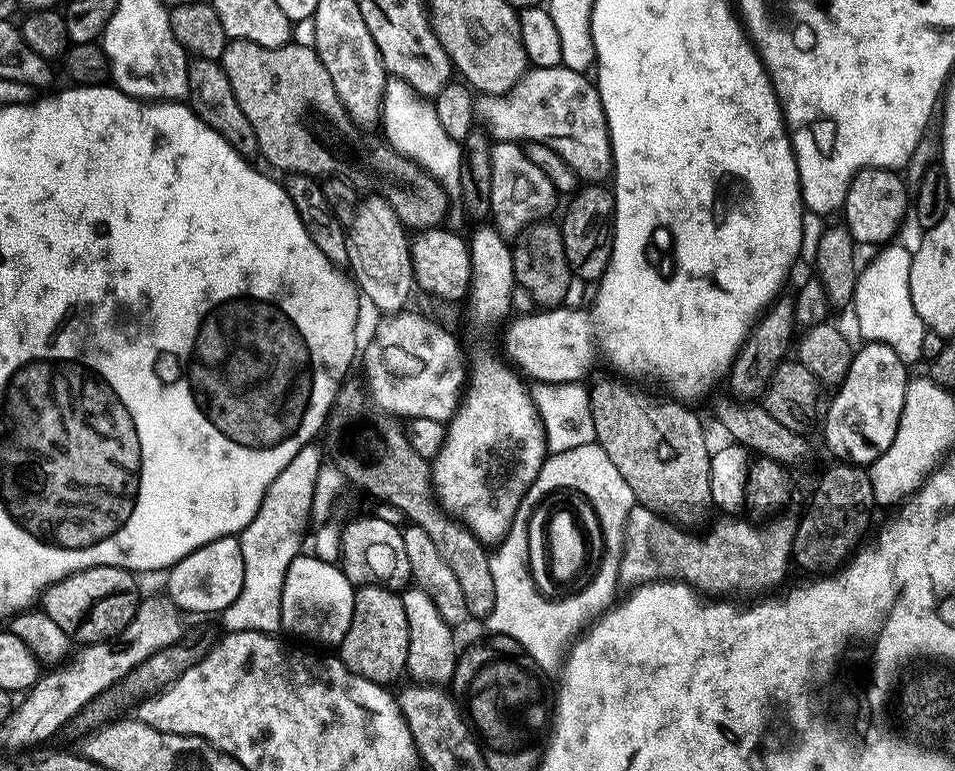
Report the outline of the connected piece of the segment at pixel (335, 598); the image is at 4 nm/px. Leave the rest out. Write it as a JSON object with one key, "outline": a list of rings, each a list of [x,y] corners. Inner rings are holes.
{"outline":[[[312,554],[298,555],[291,560],[283,580],[281,627],[298,636],[312,636],[324,644],[338,646],[353,617],[354,596],[355,587],[346,579],[341,567]]]}

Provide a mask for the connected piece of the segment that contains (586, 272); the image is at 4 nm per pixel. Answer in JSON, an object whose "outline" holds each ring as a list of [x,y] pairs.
{"outline":[[[588,182],[571,197],[564,220],[559,221],[560,233],[564,239],[564,249],[568,266],[573,277],[599,281],[604,267],[608,265],[608,254],[612,251],[612,233],[616,214],[616,197],[611,187],[603,188],[600,182]]]}

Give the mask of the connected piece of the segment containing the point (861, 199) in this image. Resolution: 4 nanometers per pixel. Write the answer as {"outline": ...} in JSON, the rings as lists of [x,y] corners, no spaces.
{"outline":[[[863,168],[852,179],[844,199],[842,215],[852,239],[857,245],[876,244],[884,246],[893,239],[900,228],[904,215],[910,212],[910,192],[905,181],[891,168]]]}

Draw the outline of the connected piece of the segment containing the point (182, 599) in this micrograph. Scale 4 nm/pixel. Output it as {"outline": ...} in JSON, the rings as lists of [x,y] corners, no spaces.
{"outline":[[[223,536],[196,548],[186,558],[167,569],[168,589],[166,595],[181,613],[223,613],[238,598],[244,581],[242,546],[236,536]]]}

